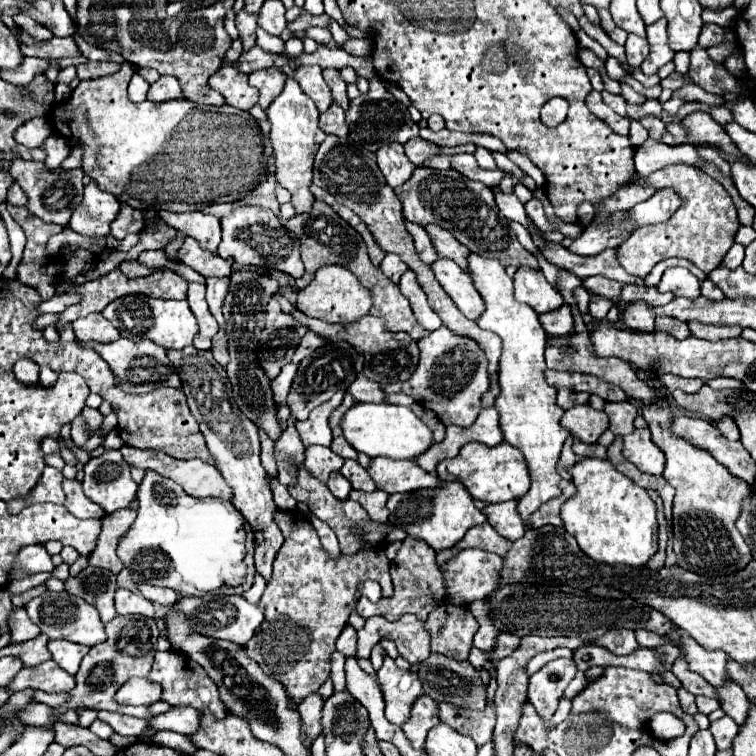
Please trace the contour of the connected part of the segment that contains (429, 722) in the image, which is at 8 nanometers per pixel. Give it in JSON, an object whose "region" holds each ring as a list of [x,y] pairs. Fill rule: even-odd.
{"region":[[[420,696],[418,702],[412,706],[412,716],[408,722],[404,722],[400,728],[406,734],[406,738],[410,740],[410,744],[420,750],[424,748],[426,742],[426,734],[432,726],[436,726],[438,720],[438,704],[430,698],[430,696]]]}

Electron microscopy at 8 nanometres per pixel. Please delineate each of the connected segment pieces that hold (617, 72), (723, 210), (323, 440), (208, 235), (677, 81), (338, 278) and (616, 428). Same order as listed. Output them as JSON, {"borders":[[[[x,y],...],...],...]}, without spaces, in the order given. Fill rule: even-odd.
{"borders":[[[[608,56],[606,58],[606,62],[604,62],[604,66],[606,66],[606,74],[612,78],[612,80],[618,80],[618,78],[622,78],[622,76],[626,76],[626,72],[624,72],[624,68],[620,66],[620,62],[616,60],[616,58],[612,58],[612,56]]],[[[684,164],[666,166],[664,170],[654,172],[644,182],[646,186],[656,186],[656,190],[674,188],[682,196],[684,204],[668,222],[642,226],[640,230],[634,230],[632,236],[618,246],[618,260],[624,266],[624,270],[632,276],[644,278],[658,262],[672,256],[690,260],[706,274],[720,266],[722,258],[734,244],[734,236],[740,228],[736,206],[732,204],[728,192],[702,170]]],[[[338,390],[330,400],[326,400],[316,410],[312,410],[308,420],[296,422],[296,430],[298,430],[298,434],[300,434],[306,448],[312,446],[312,444],[330,446],[332,432],[330,432],[330,426],[328,426],[328,416],[334,408],[340,406],[342,398],[344,398],[344,390]]],[[[160,212],[160,218],[168,226],[182,232],[184,236],[198,240],[198,244],[204,250],[216,254],[216,248],[220,244],[220,220],[216,216],[202,214],[202,212],[184,212],[184,214]]],[[[676,71],[660,82],[663,89],[670,89],[671,91],[675,91],[687,84],[694,84],[694,82],[690,78],[684,78],[684,76],[678,74]]],[[[340,266],[320,268],[316,272],[314,282],[310,282],[308,288],[298,292],[298,302],[296,302],[296,308],[304,312],[306,316],[326,320],[330,324],[358,322],[362,316],[368,314],[370,306],[372,306],[372,296],[368,294],[368,290],[364,290],[364,286],[358,282],[358,278],[350,270],[344,270]]],[[[626,400],[626,402],[608,402],[604,412],[610,418],[610,430],[614,434],[630,434],[634,430],[634,418],[638,414],[638,408]]]]}

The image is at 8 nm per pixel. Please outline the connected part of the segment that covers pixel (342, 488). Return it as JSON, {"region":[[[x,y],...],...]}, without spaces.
{"region":[[[332,472],[332,474],[330,474],[330,480],[326,482],[326,486],[328,486],[328,490],[330,490],[338,500],[346,500],[348,494],[350,494],[350,490],[352,490],[350,482],[348,482],[340,472]]]}

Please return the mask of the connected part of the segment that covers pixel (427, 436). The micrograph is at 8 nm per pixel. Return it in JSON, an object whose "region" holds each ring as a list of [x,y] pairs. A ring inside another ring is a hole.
{"region":[[[358,402],[352,406],[342,418],[340,418],[340,428],[344,438],[352,444],[354,450],[364,452],[370,458],[376,456],[388,456],[388,458],[416,458],[428,446],[434,442],[432,440],[432,430],[410,410],[404,406],[394,406],[394,404],[364,404]]]}

